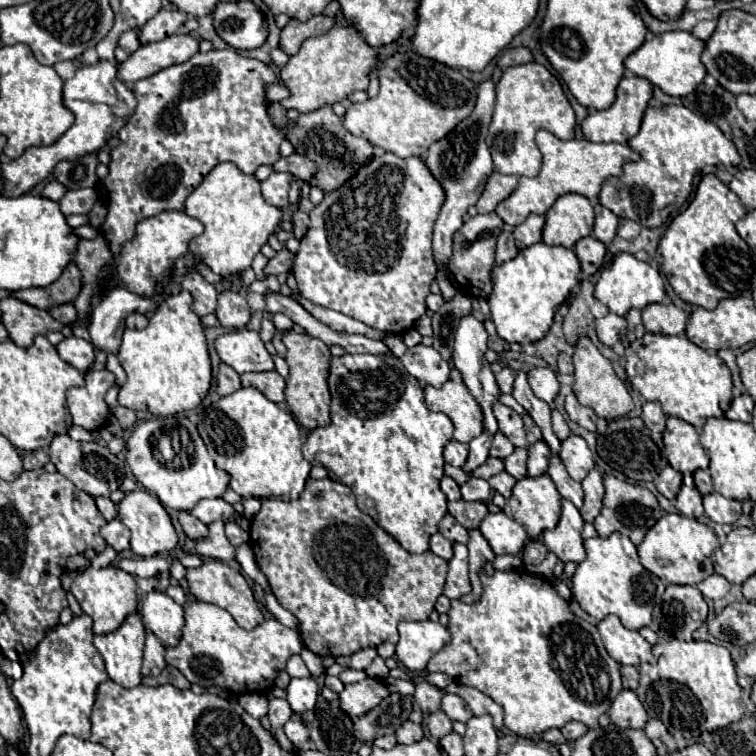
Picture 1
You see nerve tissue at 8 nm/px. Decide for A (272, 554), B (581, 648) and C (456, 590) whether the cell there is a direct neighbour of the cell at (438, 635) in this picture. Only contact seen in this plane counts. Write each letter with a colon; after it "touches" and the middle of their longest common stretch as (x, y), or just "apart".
A: touches (407, 620)
B: touches (441, 649)
C: apart

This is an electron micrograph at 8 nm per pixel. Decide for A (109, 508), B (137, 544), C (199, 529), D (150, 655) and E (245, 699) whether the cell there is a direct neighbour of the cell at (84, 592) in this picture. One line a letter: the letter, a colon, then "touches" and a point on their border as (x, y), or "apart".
A: apart
B: apart
C: apart
D: apart
E: apart

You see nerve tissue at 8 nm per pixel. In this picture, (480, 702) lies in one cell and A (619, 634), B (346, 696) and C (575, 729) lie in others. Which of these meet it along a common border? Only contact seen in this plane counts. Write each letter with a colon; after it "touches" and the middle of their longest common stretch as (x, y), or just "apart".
A: apart
B: apart
C: apart

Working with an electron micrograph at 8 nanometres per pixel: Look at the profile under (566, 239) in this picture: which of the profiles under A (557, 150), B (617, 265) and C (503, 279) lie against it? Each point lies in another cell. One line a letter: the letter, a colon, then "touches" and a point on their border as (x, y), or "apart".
A: touches (566, 194)
B: apart
C: touches (556, 245)

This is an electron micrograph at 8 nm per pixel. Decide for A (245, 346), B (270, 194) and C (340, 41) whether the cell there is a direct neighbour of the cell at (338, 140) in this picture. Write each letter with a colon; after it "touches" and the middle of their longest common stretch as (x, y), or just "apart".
A: apart
B: apart
C: touches (314, 110)

